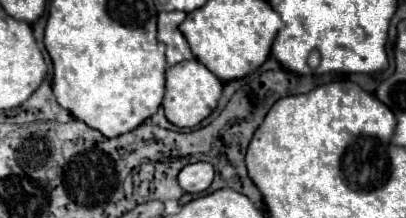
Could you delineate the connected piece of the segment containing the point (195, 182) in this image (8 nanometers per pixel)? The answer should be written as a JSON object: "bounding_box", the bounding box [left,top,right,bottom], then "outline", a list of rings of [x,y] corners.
{"bounding_box":[178,162,214,194],"outline":[[[196,162],[196,164],[188,164],[180,174],[178,174],[178,182],[182,186],[184,192],[190,194],[198,194],[210,188],[214,180],[214,168],[208,162]]]}

